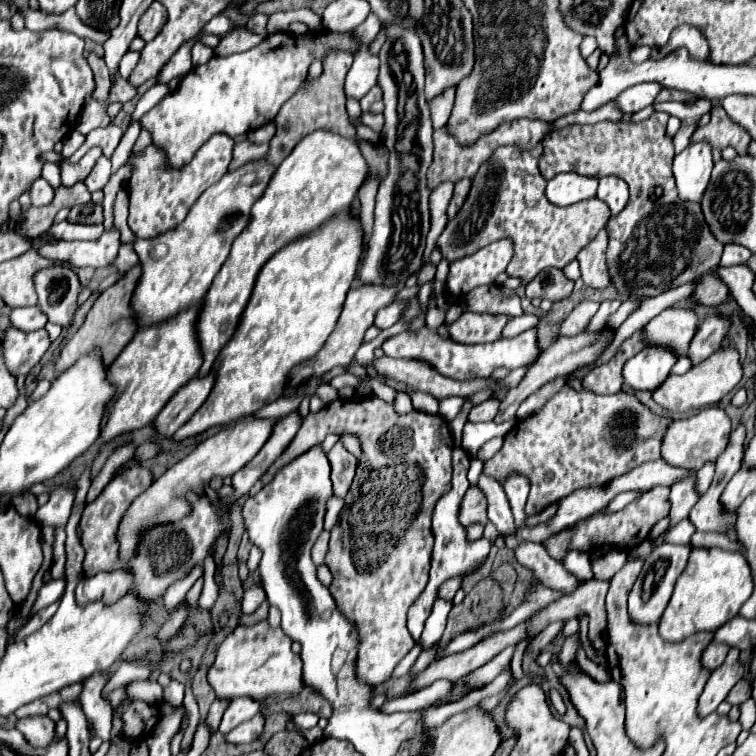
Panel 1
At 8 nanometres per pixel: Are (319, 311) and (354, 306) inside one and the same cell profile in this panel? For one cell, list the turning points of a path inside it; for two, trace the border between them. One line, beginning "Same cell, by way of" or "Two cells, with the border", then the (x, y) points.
Two cells, with the border (287, 384), (292, 368), (308, 358), (313, 358), (320, 351), (320, 348), (324, 346), (328, 336), (332, 334), (338, 323), (348, 290), (354, 284)

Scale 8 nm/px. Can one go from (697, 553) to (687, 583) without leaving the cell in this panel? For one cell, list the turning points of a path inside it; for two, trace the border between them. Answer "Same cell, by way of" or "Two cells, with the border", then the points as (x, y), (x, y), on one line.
Same cell, by way of (699, 573)

